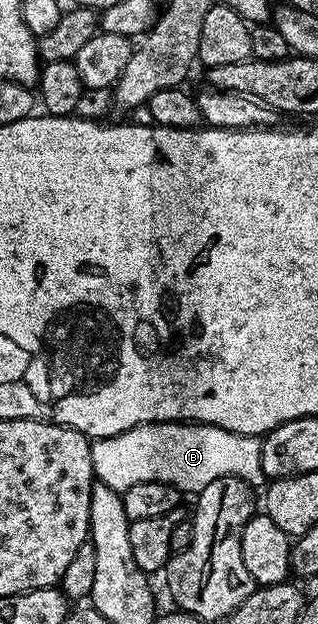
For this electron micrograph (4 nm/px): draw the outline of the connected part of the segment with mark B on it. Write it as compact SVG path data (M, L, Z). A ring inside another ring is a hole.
M146 422L142 426L132 428L128 432L120 432L111 438L91 441L90 451L95 479L119 492L125 492L136 484L163 482L175 486L183 495L196 496L201 490L208 488L212 480L220 480L220 476L236 476L251 488L265 487L268 482L262 467L261 437L238 434L234 430L225 430L219 426L205 426L202 422Z

